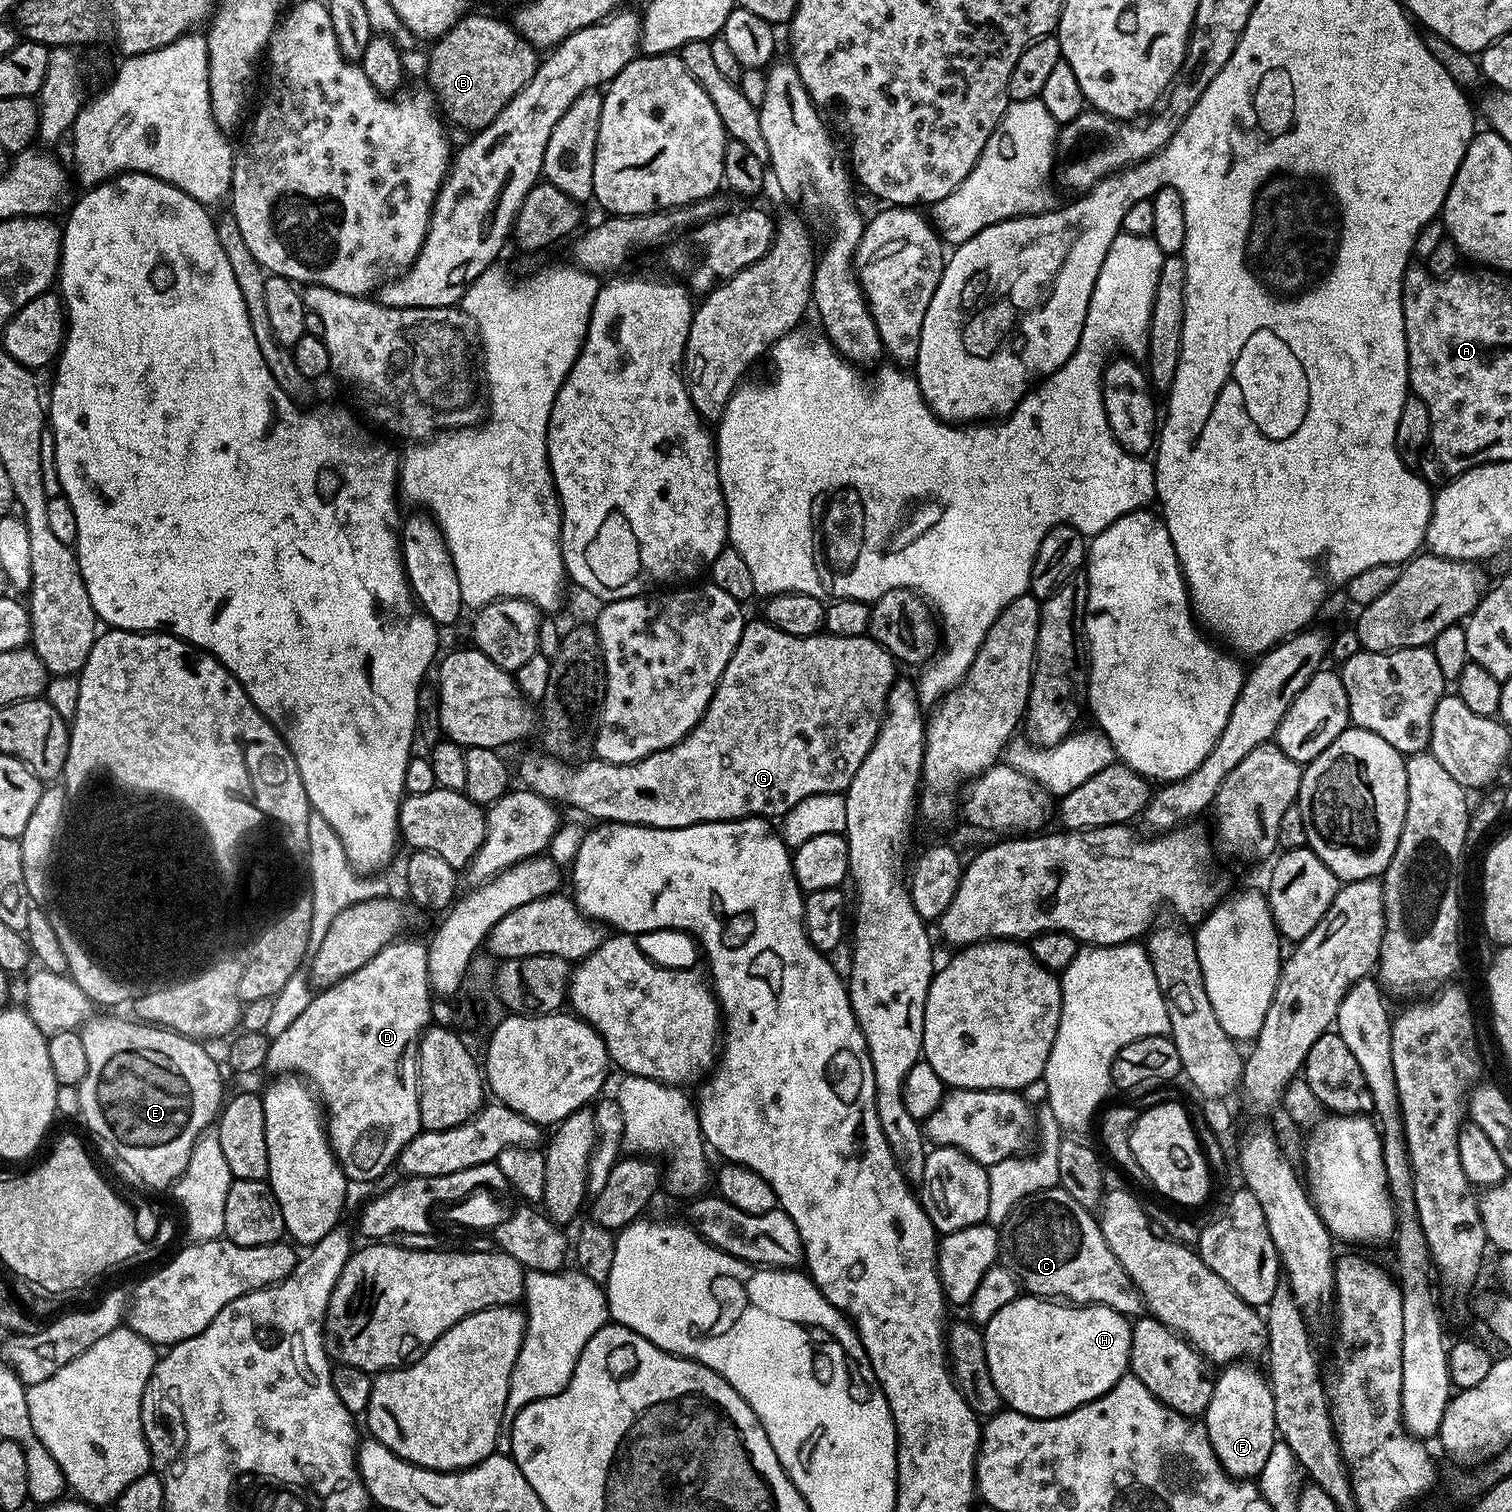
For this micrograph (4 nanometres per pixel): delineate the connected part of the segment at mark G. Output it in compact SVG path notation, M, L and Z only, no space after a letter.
M756 618L756 620L749 619L742 630L742 638L738 638L738 646L734 650L734 654L730 658L730 662L726 662L726 670L722 670L722 678L718 682L718 686L714 690L714 694L710 698L708 708L704 711L704 716L693 726L689 732L685 734L681 740L674 746L670 746L666 750L658 750L654 754L650 754L646 758L642 758L633 764L615 764L614 762L606 762L605 760L598 760L589 758L583 762L577 763L575 766L569 766L565 761L557 760L555 756L549 756L543 751L537 750L532 752L529 756L524 756L520 760L520 765L514 768L515 775L520 775L520 780L527 791L538 794L542 798L555 802L557 805L569 804L572 808L581 808L588 816L593 816L593 821L607 822L609 824L641 824L642 826L650 826L651 828L685 828L691 824L713 824L719 820L745 820L748 816L762 816L765 818L783 818L787 812L794 806L798 806L798 802L802 802L802 798L810 798L814 794L826 794L827 792L843 793L850 786L850 782L854 778L854 774L858 774L858 766L862 766L862 758L866 758L866 754L870 754L870 746L874 746L874 740L878 738L878 730L882 726L882 718L886 710L886 698L890 694L892 684L898 679L897 661L892 659L888 651L878 643L877 640L872 639L871 636L865 634L862 636L855 636L854 638L838 638L837 636L830 636L827 634L817 634L808 637L796 637L794 634L788 634L782 630L778 630L774 626L770 626L763 618Z

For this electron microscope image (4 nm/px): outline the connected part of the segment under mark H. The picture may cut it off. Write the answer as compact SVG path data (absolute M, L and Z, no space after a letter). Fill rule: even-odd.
M1021 1294L1017 1296L1014 1302L1002 1306L1002 1310L998 1310L998 1314L994 1314L994 1318L990 1318L990 1322L983 1325L982 1331L986 1342L986 1362L990 1366L990 1378L994 1378L994 1386L998 1386L1001 1401L1011 1411L1020 1412L1024 1416L1033 1416L1036 1420L1049 1420L1055 1416L1064 1416L1067 1412L1080 1408L1083 1404L1097 1400L1102 1394L1110 1391L1129 1371L1128 1359L1130 1358L1130 1342L1132 1341L1132 1324L1129 1317L1124 1316L1121 1312L1115 1312L1105 1304L1085 1304L1081 1306L1071 1302L1057 1302L1055 1299L1043 1296Z

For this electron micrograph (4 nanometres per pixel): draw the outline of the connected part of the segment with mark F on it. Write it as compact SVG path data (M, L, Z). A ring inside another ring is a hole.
M1233 1362L1215 1377L1214 1394L1210 1394L1210 1406L1202 1417L1218 1462L1237 1480L1259 1477L1271 1448L1278 1443L1272 1386L1265 1373L1252 1364Z

